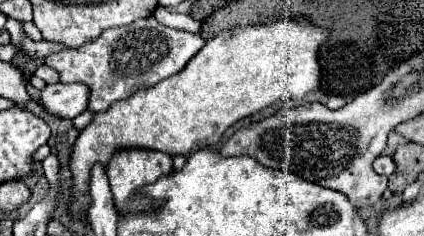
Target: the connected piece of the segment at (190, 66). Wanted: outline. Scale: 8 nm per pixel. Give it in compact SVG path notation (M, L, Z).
M274 21L264 25L246 25L222 31L214 39L206 41L206 45L186 63L182 71L176 75L148 87L138 89L128 99L112 103L110 109L100 111L94 115L92 123L80 133L72 157L72 177L74 177L74 203L70 207L72 215L84 215L86 205L90 203L88 197L88 179L90 167L94 163L108 165L110 155L120 147L144 147L162 151L166 155L188 155L192 149L216 145L224 131L240 119L246 119L262 109L280 103L280 101L302 101L308 93L320 87L320 63L318 63L318 49L328 39L328 29L316 27L310 21Z

